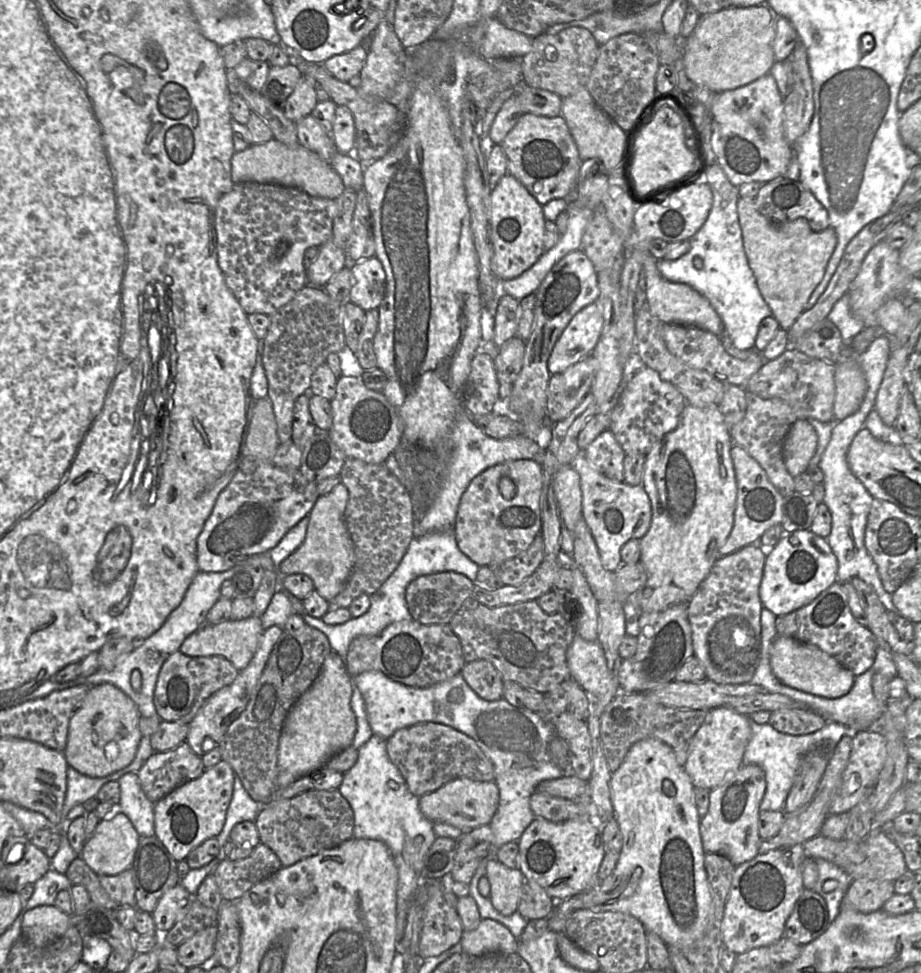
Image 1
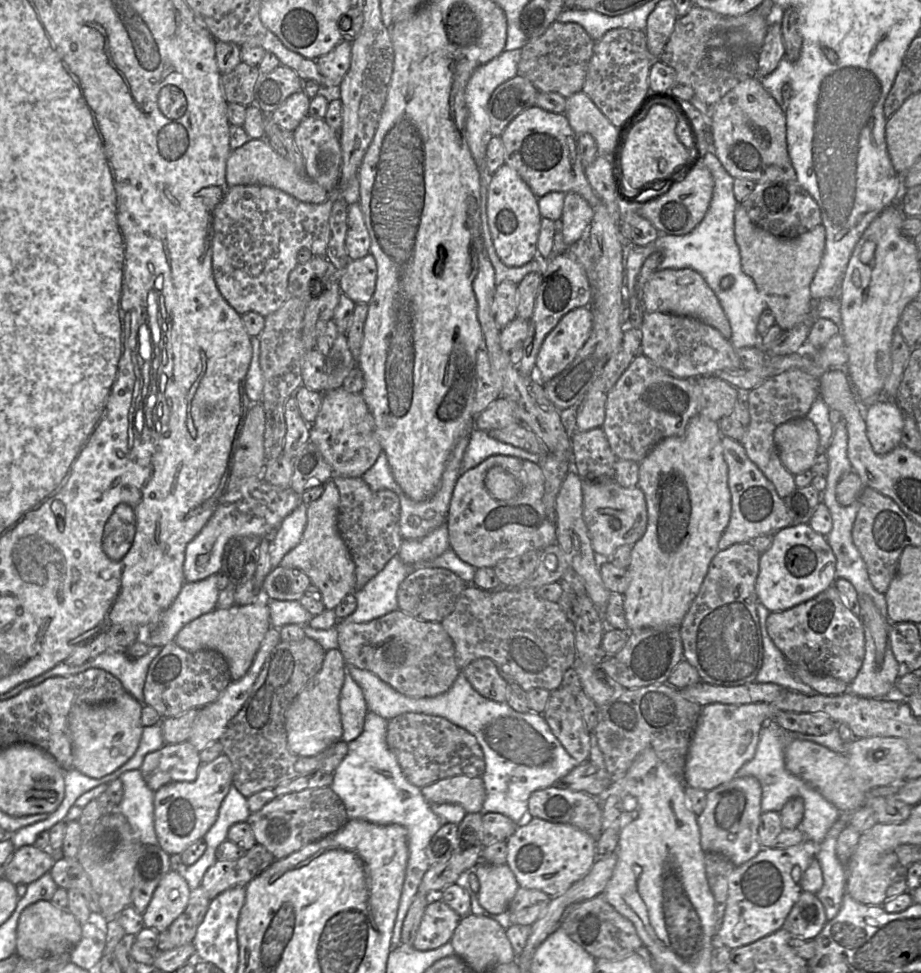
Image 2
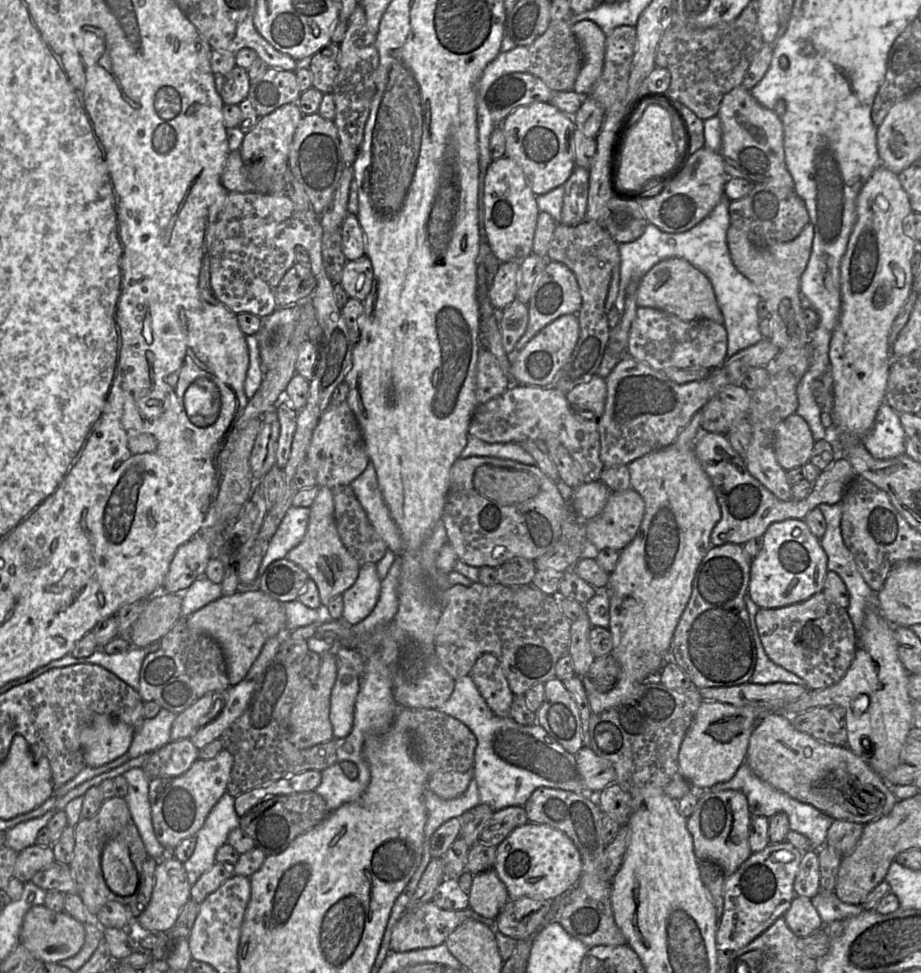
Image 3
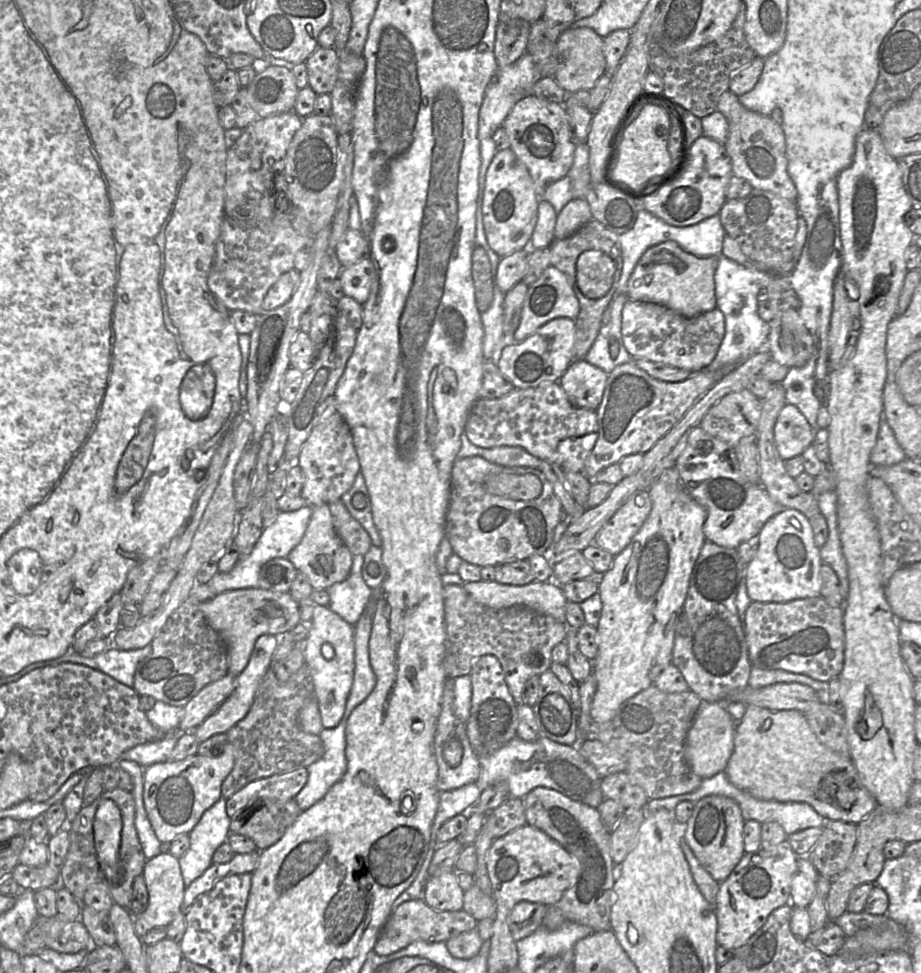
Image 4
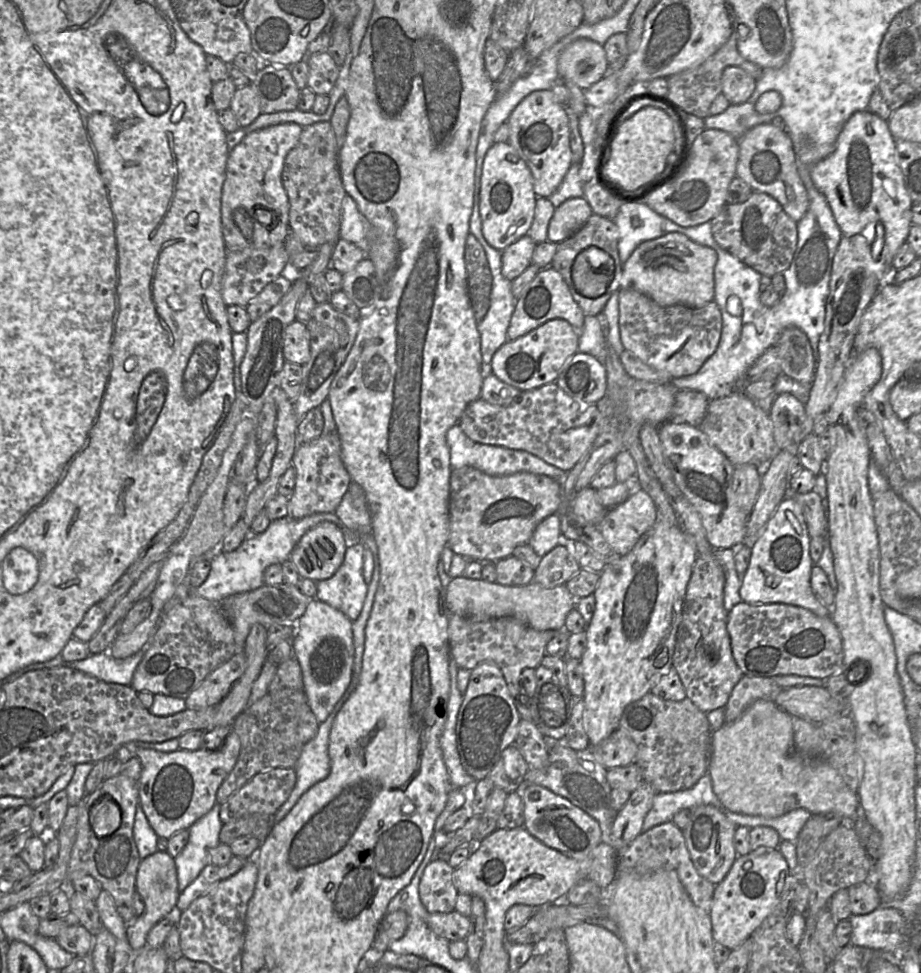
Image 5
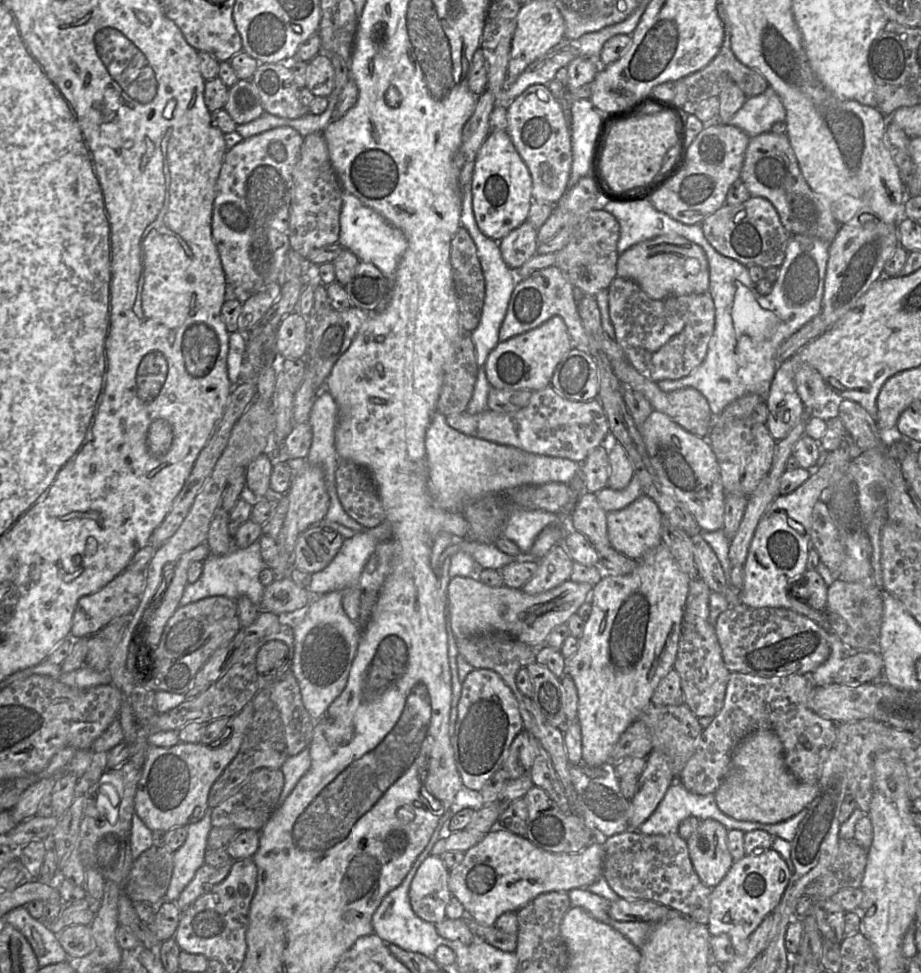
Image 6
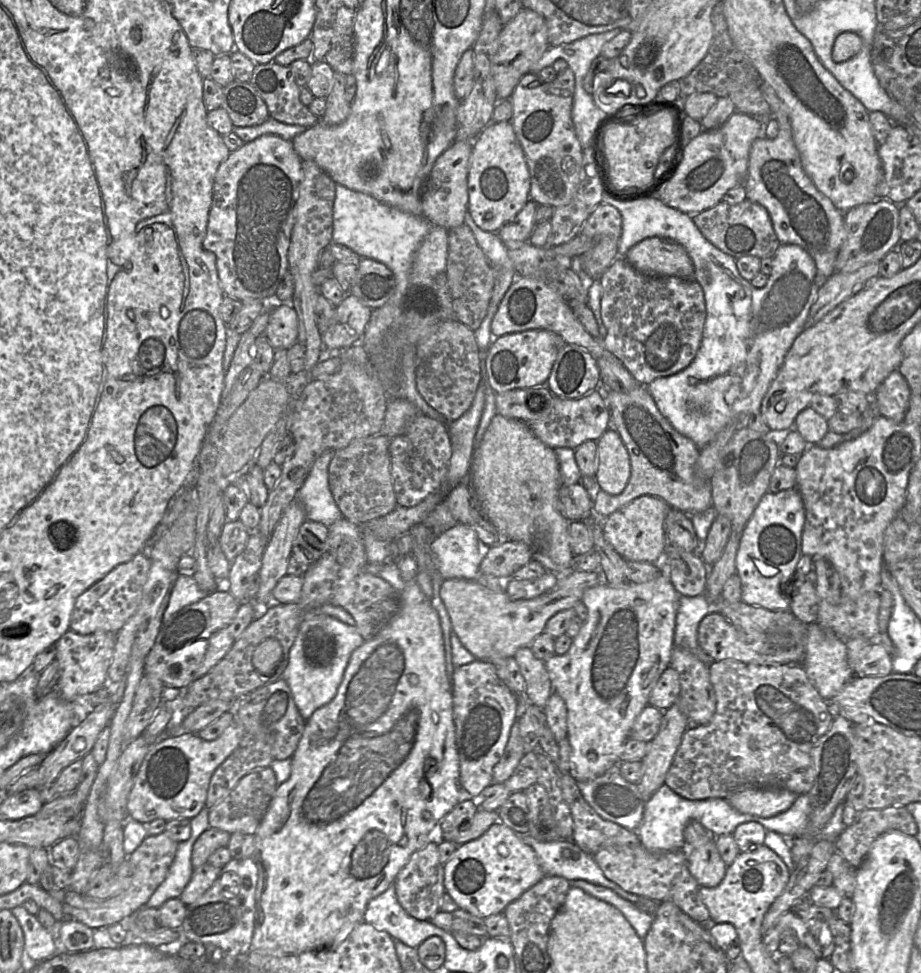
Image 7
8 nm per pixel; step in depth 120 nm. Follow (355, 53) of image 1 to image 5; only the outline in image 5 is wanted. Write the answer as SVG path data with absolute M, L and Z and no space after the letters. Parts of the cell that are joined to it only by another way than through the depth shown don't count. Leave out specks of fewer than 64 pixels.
M328 52L309 55L307 87L316 95L329 95L339 75L339 67Z

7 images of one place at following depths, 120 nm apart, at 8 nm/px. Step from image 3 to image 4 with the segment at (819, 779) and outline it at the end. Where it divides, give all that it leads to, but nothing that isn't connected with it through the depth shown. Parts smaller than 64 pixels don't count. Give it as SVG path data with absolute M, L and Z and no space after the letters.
M746 705L744 716L736 724L734 749L724 772L734 786L757 799L807 803L826 820L858 824L878 807L861 782L851 758L843 757L820 743L804 714L797 710L772 711Z

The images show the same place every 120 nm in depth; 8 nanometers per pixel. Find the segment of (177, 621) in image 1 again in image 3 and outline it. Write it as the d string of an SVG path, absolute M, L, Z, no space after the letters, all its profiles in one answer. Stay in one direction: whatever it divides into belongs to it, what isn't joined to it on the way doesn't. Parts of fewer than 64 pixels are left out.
M205 576L197 578L191 586L181 593L181 617L188 617L221 596L221 584L216 584Z

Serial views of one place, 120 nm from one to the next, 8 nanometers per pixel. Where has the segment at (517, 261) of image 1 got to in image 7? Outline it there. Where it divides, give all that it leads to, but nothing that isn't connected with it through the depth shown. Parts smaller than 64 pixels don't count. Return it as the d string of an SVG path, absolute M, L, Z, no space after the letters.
M510 121L489 123L473 140L468 171L467 210L484 231L497 233L530 199L530 173Z

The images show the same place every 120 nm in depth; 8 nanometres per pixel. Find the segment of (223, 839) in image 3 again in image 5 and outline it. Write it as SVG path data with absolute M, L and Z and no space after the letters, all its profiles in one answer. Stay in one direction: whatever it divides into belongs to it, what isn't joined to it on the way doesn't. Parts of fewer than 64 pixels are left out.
M216 803L207 814L193 823L188 829L188 843L174 858L180 893L210 863L210 851L220 844L219 833L223 826L219 816L220 805Z

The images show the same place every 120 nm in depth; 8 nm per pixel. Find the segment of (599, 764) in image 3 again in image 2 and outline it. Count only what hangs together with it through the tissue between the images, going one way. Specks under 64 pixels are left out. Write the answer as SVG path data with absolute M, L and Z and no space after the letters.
M590 760L577 764L555 786L561 786L588 795L598 795L609 789L612 784L606 769L599 769Z

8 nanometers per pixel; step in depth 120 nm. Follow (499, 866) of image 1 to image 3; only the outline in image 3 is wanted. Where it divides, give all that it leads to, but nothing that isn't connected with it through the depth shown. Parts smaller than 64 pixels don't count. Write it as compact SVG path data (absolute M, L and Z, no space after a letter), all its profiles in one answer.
M493 868L474 875L468 894L469 908L484 918L496 919L509 901L507 888Z

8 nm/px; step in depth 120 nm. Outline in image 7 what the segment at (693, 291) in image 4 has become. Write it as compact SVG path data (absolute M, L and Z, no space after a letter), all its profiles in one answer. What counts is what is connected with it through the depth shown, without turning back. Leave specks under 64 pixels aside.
M646 238L632 246L625 256L638 271L651 276L693 279L694 265L685 248L670 239Z

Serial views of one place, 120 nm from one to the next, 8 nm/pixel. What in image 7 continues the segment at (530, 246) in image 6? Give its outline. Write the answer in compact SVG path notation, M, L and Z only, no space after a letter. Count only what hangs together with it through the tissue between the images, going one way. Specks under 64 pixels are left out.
M529 199L515 216L497 232L507 249L516 249L528 242L535 228L535 213L539 204Z

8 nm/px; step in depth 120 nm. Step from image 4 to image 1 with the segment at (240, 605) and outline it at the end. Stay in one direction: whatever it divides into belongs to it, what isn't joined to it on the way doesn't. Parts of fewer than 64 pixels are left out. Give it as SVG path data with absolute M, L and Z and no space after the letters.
M255 615L242 620L229 619L214 625L204 624L183 641L179 651L192 657L222 656L230 661L238 671L241 671L253 658L263 633L261 618Z

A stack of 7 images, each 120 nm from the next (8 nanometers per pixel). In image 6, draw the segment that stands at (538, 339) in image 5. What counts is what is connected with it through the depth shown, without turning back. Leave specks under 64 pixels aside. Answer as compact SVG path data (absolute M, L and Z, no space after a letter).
M554 316L540 326L499 342L484 365L493 388L538 391L550 385L554 371L573 348L568 328L560 316Z

